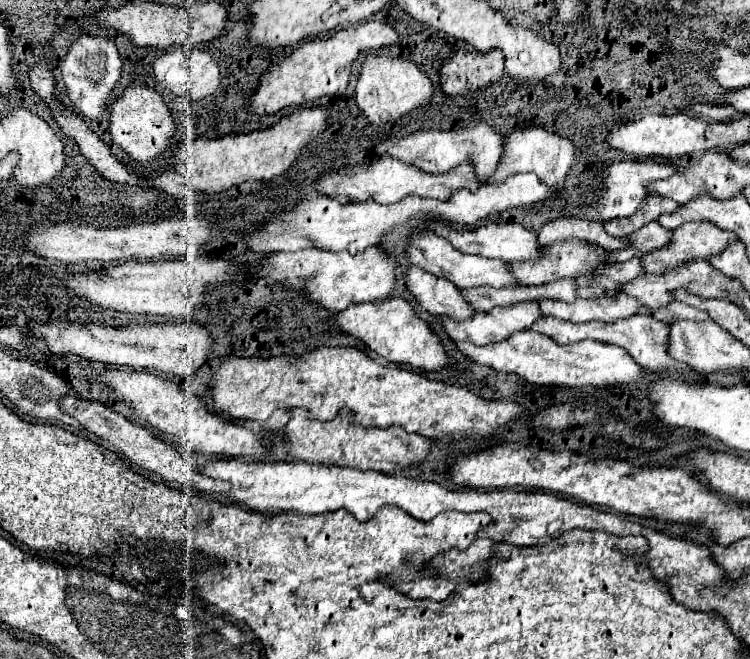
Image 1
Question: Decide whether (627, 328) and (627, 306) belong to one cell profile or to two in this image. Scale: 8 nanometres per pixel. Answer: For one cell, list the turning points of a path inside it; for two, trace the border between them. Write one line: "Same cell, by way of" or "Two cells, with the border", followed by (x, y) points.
Two cells, with the border (548, 316), (571, 321), (572, 323), (585, 323), (596, 320), (612, 324), (617, 320), (627, 319), (629, 316), (647, 314)

